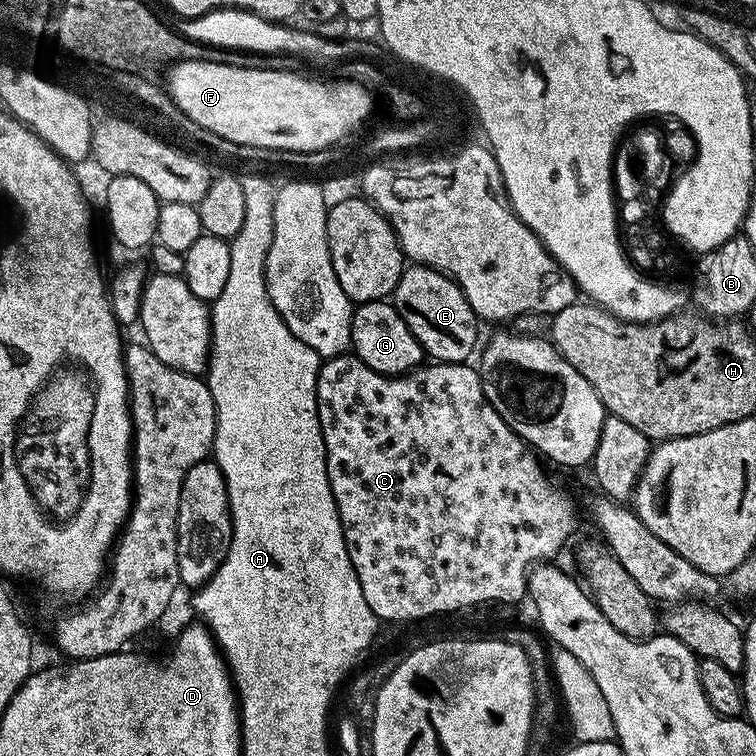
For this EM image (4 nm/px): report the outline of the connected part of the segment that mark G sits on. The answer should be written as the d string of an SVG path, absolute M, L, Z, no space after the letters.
M371 300L365 304L356 304L352 314L352 347L351 351L370 370L380 372L384 376L402 376L419 368L425 363L424 348L410 334L410 326L402 322L402 314L398 314L396 305L388 300Z

